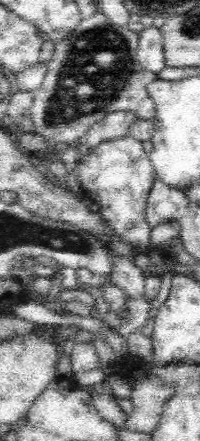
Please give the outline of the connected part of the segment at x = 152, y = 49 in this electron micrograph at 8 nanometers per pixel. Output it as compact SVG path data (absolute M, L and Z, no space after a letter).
M149 25L139 32L137 60L142 68L155 74L160 73L167 66L160 28Z

